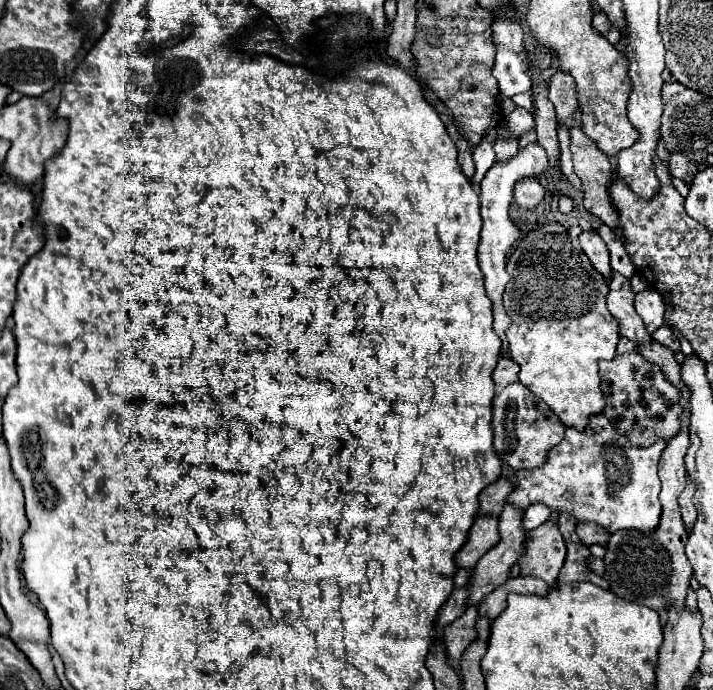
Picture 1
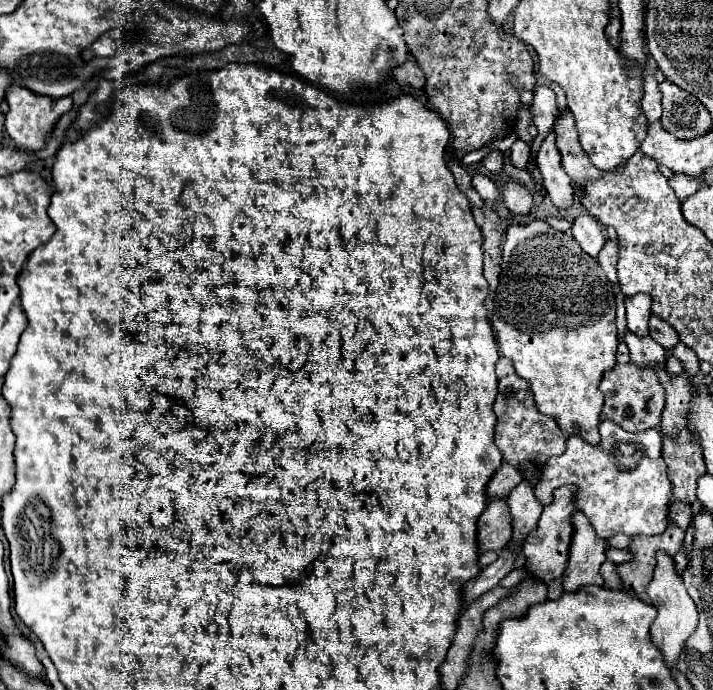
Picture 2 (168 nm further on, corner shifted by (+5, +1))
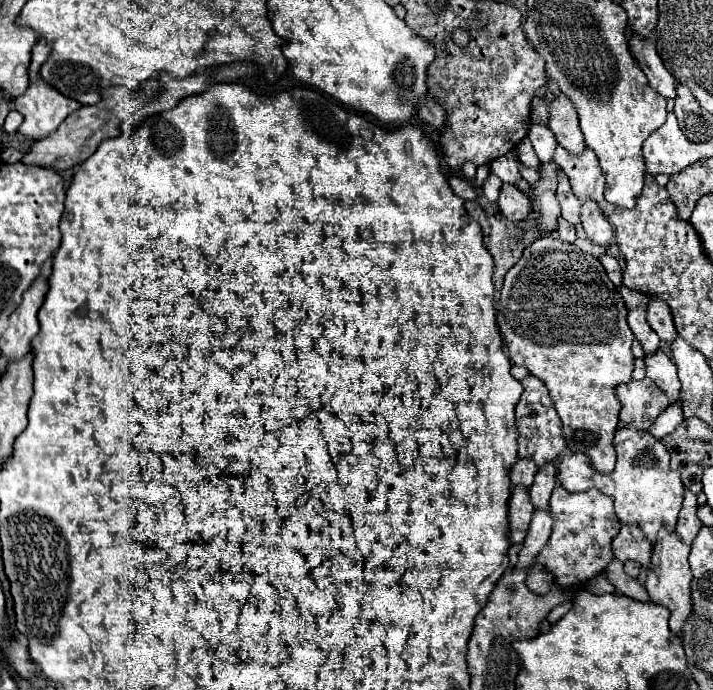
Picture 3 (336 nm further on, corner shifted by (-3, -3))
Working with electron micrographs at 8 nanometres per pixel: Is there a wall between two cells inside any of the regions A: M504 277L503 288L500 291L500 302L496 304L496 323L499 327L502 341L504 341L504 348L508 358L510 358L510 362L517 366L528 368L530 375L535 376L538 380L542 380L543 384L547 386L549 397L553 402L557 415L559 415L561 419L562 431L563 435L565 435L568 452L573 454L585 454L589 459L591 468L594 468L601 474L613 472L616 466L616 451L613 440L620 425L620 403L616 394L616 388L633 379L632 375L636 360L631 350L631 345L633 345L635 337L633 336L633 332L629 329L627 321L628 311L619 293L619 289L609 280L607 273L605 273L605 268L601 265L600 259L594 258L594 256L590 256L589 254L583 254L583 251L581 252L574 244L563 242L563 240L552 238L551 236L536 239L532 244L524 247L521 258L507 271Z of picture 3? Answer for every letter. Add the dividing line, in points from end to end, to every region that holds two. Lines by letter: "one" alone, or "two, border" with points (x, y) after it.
A: one

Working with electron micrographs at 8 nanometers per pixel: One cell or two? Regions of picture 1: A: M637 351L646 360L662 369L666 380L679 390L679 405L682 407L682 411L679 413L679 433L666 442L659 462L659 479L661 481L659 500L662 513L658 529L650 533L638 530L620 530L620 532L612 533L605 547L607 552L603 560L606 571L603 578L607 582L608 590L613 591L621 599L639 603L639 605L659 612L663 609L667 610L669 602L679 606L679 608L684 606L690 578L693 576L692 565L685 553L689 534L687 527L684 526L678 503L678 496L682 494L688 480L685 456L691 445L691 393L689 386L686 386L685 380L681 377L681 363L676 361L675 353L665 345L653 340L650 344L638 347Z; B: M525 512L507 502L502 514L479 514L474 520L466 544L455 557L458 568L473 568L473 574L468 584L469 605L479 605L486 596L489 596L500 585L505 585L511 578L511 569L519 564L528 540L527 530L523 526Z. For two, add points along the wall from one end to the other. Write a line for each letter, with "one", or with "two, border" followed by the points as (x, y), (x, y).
A: one
B: two, border (499, 515), (499, 540), (472, 567)

